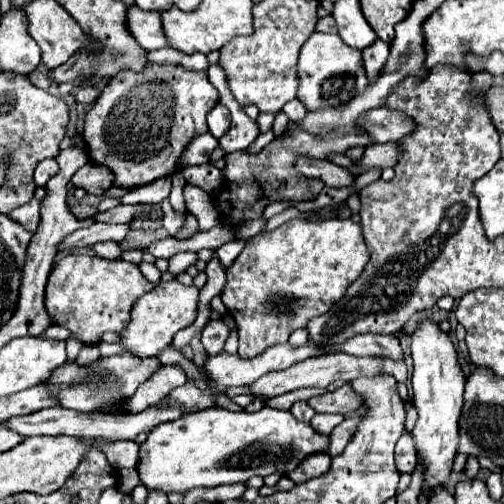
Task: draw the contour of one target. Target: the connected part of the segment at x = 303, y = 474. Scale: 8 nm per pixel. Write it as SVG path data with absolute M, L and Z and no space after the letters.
M312 454L312 458L306 458L294 472L290 472L288 476L300 484L300 482L308 482L312 478L318 478L322 474L326 474L330 470L330 456L328 454Z

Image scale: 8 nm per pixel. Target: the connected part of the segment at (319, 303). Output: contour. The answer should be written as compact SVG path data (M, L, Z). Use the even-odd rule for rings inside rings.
M334 218L334 220L326 220L326 222L290 220L290 222L278 226L278 228L272 230L272 232L264 232L264 234L258 234L258 236L250 238L250 240L246 242L242 254L240 254L240 256L236 258L236 262L228 268L226 284L224 284L222 294L220 294L224 306L228 308L228 314L234 318L234 322L236 322L236 326L238 326L238 334L240 334L240 348L238 348L238 352L240 352L240 356L242 356L242 358L254 358L256 354L262 354L268 346L286 342L288 336L290 336L296 328L304 328L314 316L320 316L320 314L328 312L330 306L332 306L334 302L338 302L338 300L344 296L346 288L360 276L360 272L364 270L368 258L370 258L370 252L368 252L368 246L366 246L366 242L364 242L364 236L362 236L362 226L360 226L360 222L358 222L356 218Z

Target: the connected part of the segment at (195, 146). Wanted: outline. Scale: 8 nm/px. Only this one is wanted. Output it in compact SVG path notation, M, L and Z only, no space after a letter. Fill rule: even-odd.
M204 134L204 136L196 136L190 146L184 148L184 154L178 162L178 168L186 168L186 166L200 166L206 164L210 160L212 150L218 146L218 140L212 138L212 134Z

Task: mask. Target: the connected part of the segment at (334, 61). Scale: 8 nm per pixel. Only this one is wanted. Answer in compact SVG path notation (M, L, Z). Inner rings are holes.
M314 32L302 46L298 58L298 74L300 74L300 90L298 98L308 110L316 110L320 106L338 106L352 98L354 84L356 90L364 90L368 78L362 64L360 50L354 50L342 42L338 34L320 34Z

